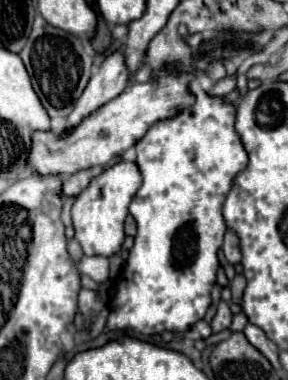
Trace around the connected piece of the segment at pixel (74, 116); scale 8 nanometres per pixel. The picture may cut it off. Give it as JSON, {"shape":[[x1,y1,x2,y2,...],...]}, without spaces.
{"shape":[[116,49,102,61,98,73,92,75,88,87,84,89,82,97,76,101,76,107,68,117,68,127,78,125,80,119,94,113,100,105,118,97,126,89,128,81,130,81,130,69,126,65,124,49]]}

